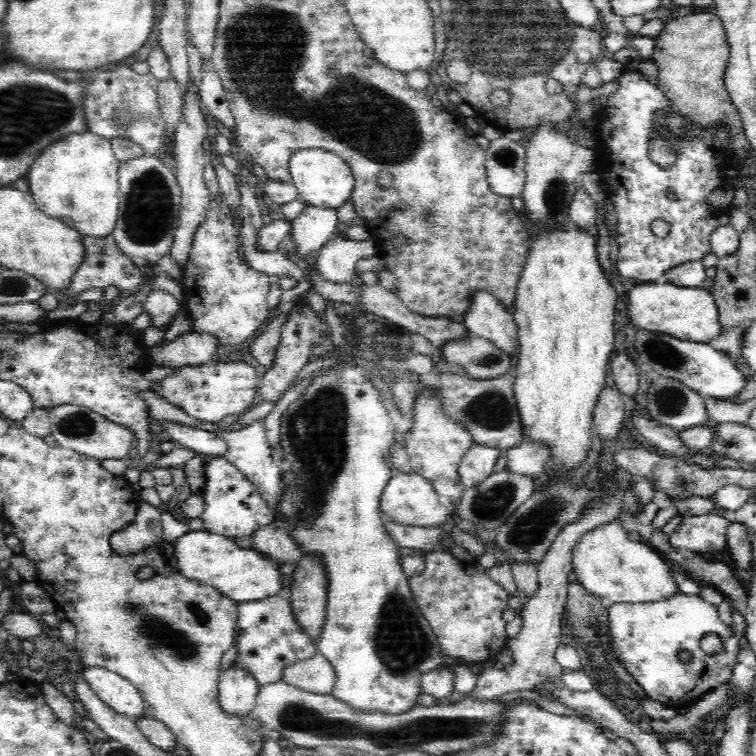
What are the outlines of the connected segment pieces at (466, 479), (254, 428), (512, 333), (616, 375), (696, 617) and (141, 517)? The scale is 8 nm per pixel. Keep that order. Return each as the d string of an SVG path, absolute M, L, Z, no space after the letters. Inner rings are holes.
M475 444L460 460L458 475L466 489L479 485L494 473L498 457L504 450L491 446Z
M264 421L253 422L238 430L230 432L218 431L214 432L218 437L222 437L228 443L228 450L224 454L224 459L238 468L240 472L256 487L256 490L261 493L262 498L265 498L266 504L269 504L270 510L275 514L276 520L280 516L278 502L282 498L282 474L280 465L271 458L271 449L266 439L264 431Z
M480 290L472 298L471 309L464 314L464 326L472 335L492 343L508 357L519 356L518 326L492 294Z
M618 349L610 359L610 382L617 390L629 398L634 397L640 389L640 374L633 362Z
M678 592L658 602L607 604L607 610L608 631L610 631L610 643L614 649L614 655L620 659L620 664L644 689L648 698L675 710L682 709L682 706L690 708L698 702L700 696L708 694L712 688L731 680L742 646L741 635L736 634L732 627L724 624L720 620L718 608L705 602L700 595L686 595L686 593ZM708 632L713 632L722 639L721 649L713 655L704 652L700 644L700 640ZM680 652L688 652L691 654L691 659L682 662L678 657Z
M140 500L137 503L139 506L138 512L136 512L132 525L128 526L128 529L118 530L110 538L112 550L116 550L120 554L128 555L136 551L145 550L148 545L156 545L158 542L163 541L162 509Z

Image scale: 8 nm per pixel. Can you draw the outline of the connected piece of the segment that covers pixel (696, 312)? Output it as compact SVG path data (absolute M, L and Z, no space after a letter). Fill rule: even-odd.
M665 281L640 282L630 283L630 292L627 293L628 312L626 316L634 328L642 328L642 330L670 335L680 341L696 343L707 343L718 338L722 333L718 307L707 286L676 286Z

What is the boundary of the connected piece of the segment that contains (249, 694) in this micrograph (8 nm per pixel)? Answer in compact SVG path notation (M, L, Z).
M234 664L219 676L219 703L228 714L238 717L251 716L260 683L252 673L234 667Z

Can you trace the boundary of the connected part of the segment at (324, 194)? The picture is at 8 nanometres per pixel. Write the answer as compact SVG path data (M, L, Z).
M324 149L298 150L290 158L289 171L291 182L300 191L302 201L312 206L337 209L351 198L355 187L355 176L348 163Z

